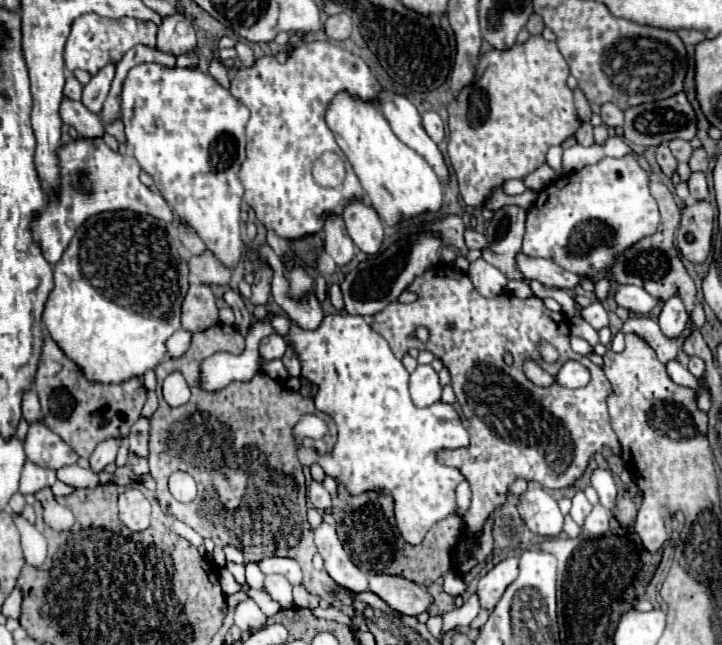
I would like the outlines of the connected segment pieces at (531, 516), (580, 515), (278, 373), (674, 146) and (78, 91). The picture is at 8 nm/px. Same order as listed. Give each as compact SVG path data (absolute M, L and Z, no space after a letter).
M534 482L528 484L526 494L518 500L518 512L534 534L556 538L562 532L564 516L558 508L558 502L546 488Z
M576 492L576 496L572 498L572 510L570 510L570 516L572 520L582 526L584 524L584 518L590 514L592 510L592 504L588 502L588 498L584 496L584 492Z
M266 362L266 364L262 366L262 370L264 370L264 374L268 374L270 378L274 378L274 380L278 380L278 382L288 380L288 370L284 368L282 362Z
M672 140L668 146L670 146L670 150L672 150L676 160L680 160L680 162L688 162L690 160L690 156L692 156L690 142L686 142L686 140Z
M68 76L66 78L66 86L64 86L64 96L70 98L70 100L80 100L80 96L82 96L82 84L76 78Z

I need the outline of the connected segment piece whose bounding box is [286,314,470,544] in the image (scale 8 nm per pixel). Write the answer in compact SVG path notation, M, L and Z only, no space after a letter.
M332 314L326 316L320 328L314 332L302 330L296 324L292 324L286 340L298 352L298 358L302 362L302 376L318 384L318 394L314 398L316 408L332 416L338 426L338 440L332 454L318 456L314 450L298 450L302 464L320 464L326 474L344 484L346 490L354 496L362 490L378 490L390 494L394 498L396 526L400 534L410 544L422 542L426 532L434 526L434 520L444 520L448 514L454 514L456 510L454 490L464 480L464 476L458 468L440 464L438 452L466 448L470 444L468 430L462 426L458 412L444 402L436 402L428 408L416 408L408 394L406 368L394 356L390 344L380 334L376 334L362 316Z

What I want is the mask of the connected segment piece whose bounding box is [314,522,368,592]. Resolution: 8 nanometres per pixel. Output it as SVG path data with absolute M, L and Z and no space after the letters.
M322 522L314 530L314 540L318 546L318 552L324 558L324 568L332 576L332 580L350 592L364 592L368 590L368 576L362 574L342 548L342 542L336 536L334 526Z

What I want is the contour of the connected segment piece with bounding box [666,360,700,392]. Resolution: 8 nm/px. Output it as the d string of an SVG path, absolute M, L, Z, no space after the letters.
M670 360L670 362L666 364L666 368L668 368L668 376L670 376L676 384L688 386L688 388L694 388L696 392L700 392L700 390L698 390L698 380L696 380L694 376L690 376L688 368L684 368L678 360Z

